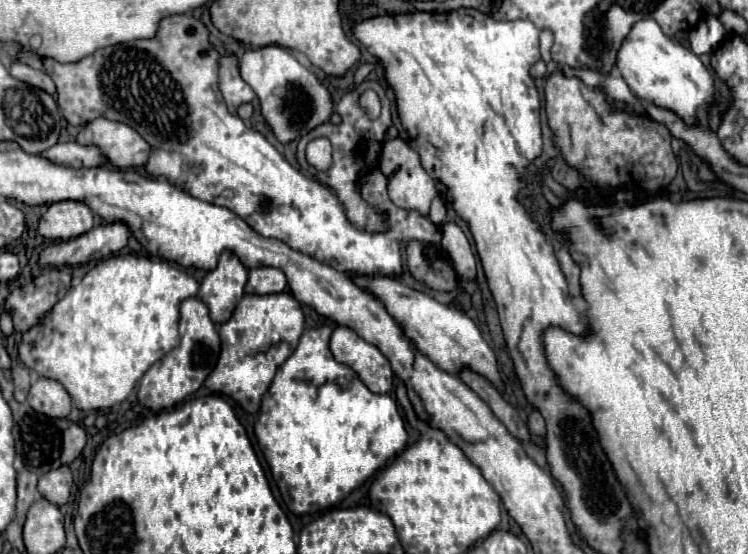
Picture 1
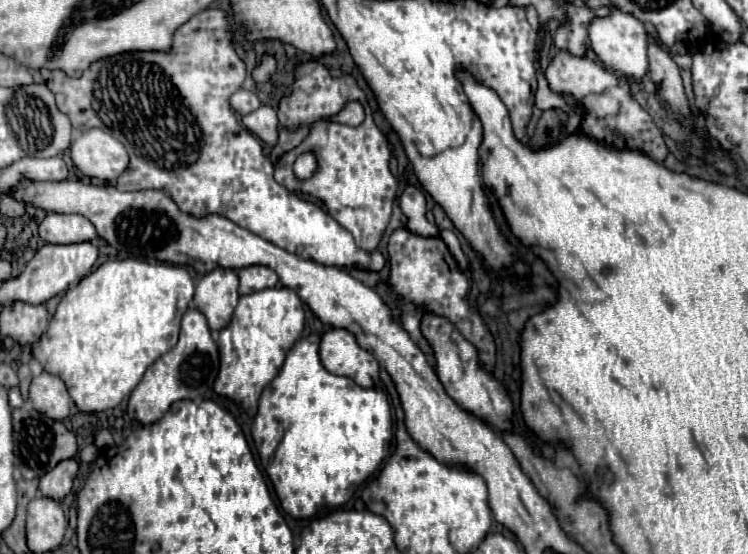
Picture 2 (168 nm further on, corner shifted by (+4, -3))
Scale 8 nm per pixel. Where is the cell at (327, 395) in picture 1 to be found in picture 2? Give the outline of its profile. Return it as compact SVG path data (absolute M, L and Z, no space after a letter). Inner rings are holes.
M309 335L293 345L293 349L287 353L281 373L263 389L257 419L251 429L261 465L275 487L283 511L297 519L307 519L323 509L347 503L355 489L363 485L389 455L393 437L391 411L385 393L373 387L359 387L349 377L329 373L317 355L319 341L319 335Z

